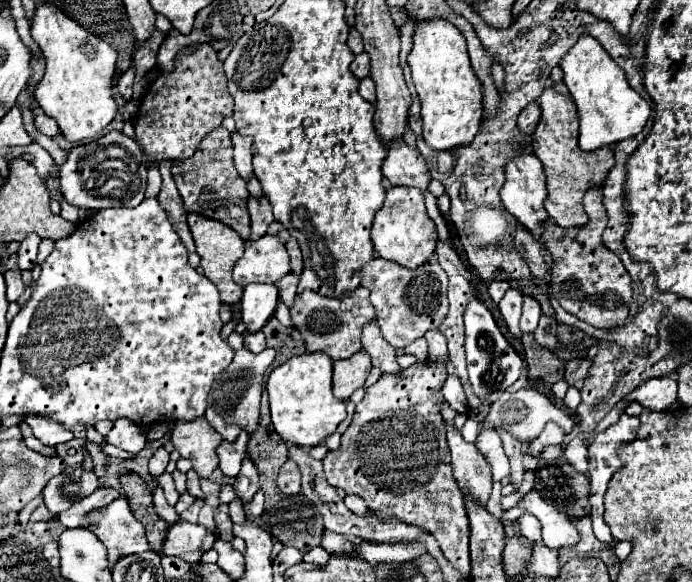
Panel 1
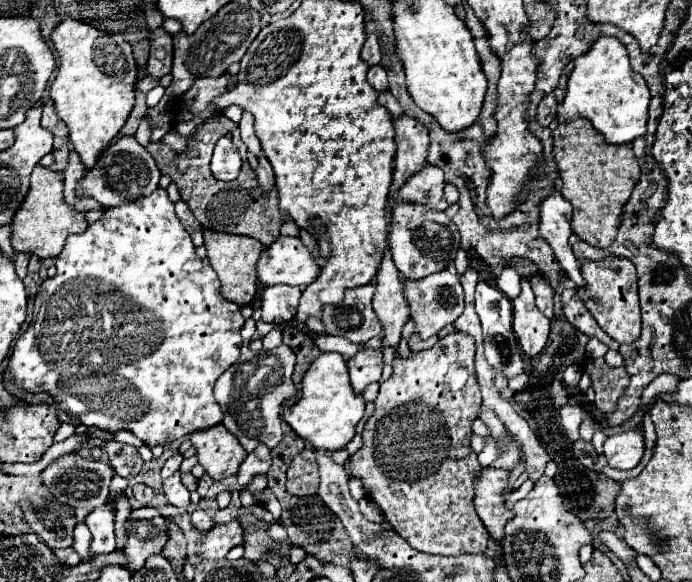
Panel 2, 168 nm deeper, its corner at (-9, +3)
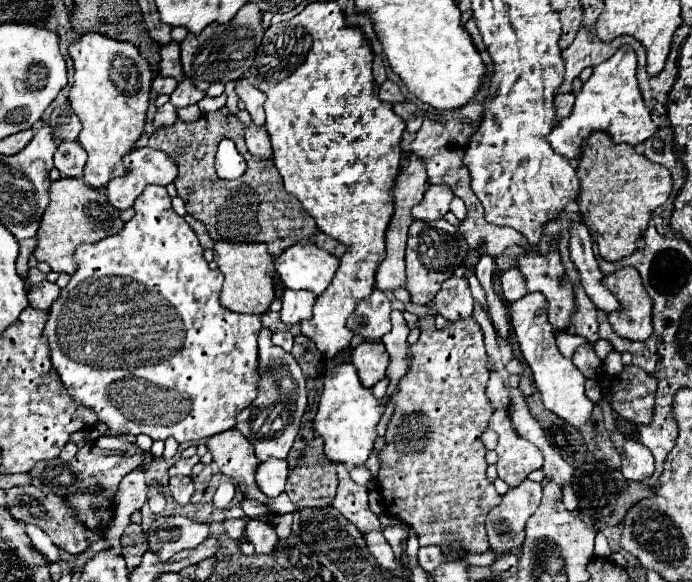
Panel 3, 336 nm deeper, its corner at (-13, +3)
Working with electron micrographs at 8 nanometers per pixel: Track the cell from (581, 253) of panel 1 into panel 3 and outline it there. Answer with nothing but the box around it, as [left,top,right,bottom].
[604,266,652,340]

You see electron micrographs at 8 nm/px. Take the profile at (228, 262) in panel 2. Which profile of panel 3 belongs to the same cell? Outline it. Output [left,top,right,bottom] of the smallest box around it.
[214,242,274,314]

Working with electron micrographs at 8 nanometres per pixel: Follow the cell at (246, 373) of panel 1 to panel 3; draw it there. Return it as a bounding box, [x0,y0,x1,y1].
[236,328,308,462]

